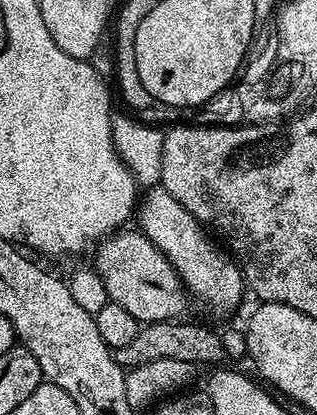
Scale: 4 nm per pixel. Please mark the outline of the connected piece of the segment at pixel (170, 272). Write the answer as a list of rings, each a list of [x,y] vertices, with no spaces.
[[[125,227],[99,242],[95,246],[96,262],[94,268],[102,279],[108,292],[108,299],[126,307],[134,319],[142,323],[153,321],[174,321],[183,318],[188,309],[190,294],[180,282],[176,268],[162,251],[146,239],[139,228]]]

